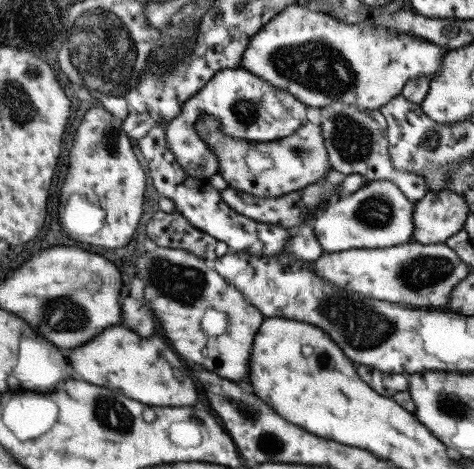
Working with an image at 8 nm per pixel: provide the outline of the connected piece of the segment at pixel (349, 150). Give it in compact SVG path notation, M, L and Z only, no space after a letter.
M332 102L318 108L320 131L328 163L332 170L348 174L363 175L364 182L390 180L398 186L407 200L421 200L425 196L426 186L422 176L414 172L397 171L391 167L385 136L386 122L378 110L363 110L355 105Z

